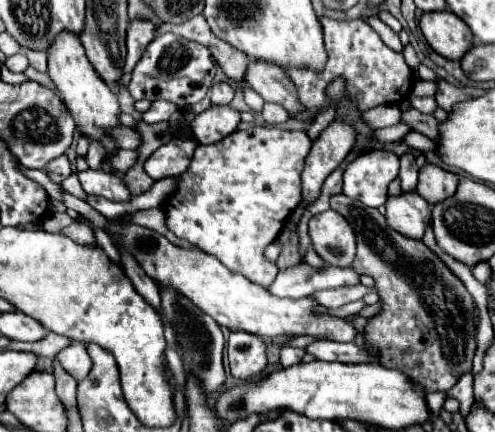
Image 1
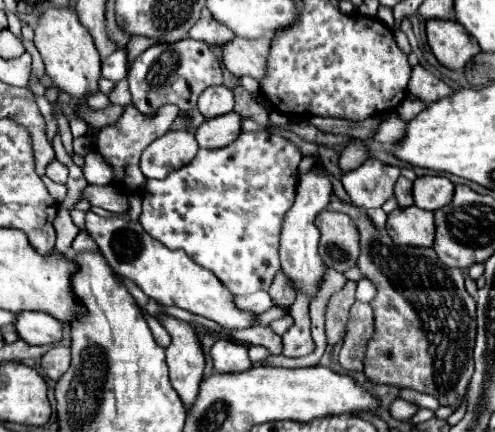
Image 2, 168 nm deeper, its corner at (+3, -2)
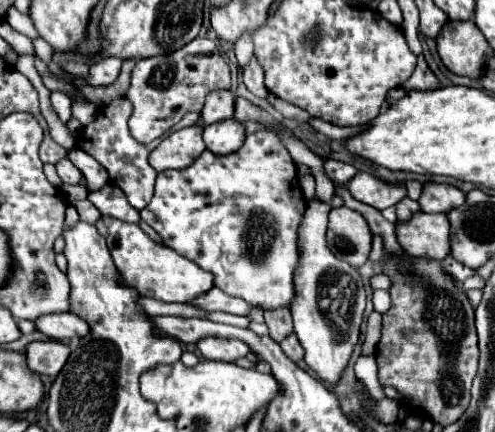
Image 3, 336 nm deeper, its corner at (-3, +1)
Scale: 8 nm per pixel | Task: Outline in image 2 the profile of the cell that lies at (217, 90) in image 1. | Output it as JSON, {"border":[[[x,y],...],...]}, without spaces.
{"border":[[[212,86],[206,88],[198,100],[198,110],[204,114],[204,118],[216,118],[220,114],[226,114],[234,108],[234,94],[226,86]]]}

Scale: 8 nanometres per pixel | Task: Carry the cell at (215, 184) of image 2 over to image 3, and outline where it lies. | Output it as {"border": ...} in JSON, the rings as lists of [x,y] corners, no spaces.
{"border":[[[260,129],[260,131],[246,137],[246,141],[244,141],[244,145],[242,145],[242,149],[238,153],[214,155],[212,151],[206,149],[190,167],[178,169],[178,171],[162,171],[162,173],[158,173],[154,197],[152,197],[150,205],[146,205],[140,211],[140,215],[142,215],[142,221],[146,221],[162,237],[162,241],[170,249],[174,249],[182,257],[194,261],[204,271],[214,273],[214,287],[222,289],[224,293],[230,293],[232,297],[242,297],[246,303],[266,311],[266,309],[288,307],[292,303],[294,295],[296,295],[296,291],[294,291],[294,269],[298,267],[298,225],[302,223],[304,211],[306,211],[306,201],[302,199],[302,195],[298,191],[298,173],[296,173],[296,165],[294,165],[290,153],[286,151],[282,141],[278,141],[278,137],[274,133],[270,133],[266,129]]]}

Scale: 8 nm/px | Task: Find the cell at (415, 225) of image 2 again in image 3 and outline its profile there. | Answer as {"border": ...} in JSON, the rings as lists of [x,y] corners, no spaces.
{"border":[[[418,211],[410,221],[396,223],[396,233],[410,257],[442,261],[450,255],[450,223],[444,213],[430,215]]]}

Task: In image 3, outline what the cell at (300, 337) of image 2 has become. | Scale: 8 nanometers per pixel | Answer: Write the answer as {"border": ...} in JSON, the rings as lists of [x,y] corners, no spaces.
{"border":[[[292,333],[290,337],[286,337],[286,339],[280,343],[280,347],[282,347],[282,351],[286,353],[286,357],[290,357],[294,363],[298,363],[298,361],[304,357],[304,349],[302,349],[302,345],[300,345],[300,341],[296,339],[294,333]]]}

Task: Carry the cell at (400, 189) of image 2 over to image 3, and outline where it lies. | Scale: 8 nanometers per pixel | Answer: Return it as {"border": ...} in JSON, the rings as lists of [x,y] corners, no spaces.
{"border":[[[404,197],[398,205],[396,205],[396,215],[398,215],[398,221],[408,221],[414,213],[420,211],[420,205],[418,201],[412,201],[410,197]]]}

